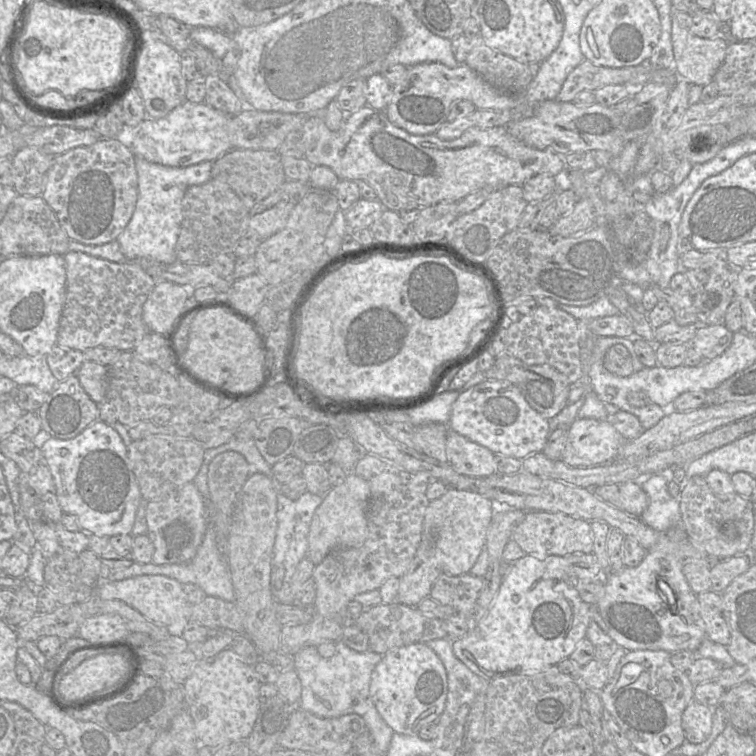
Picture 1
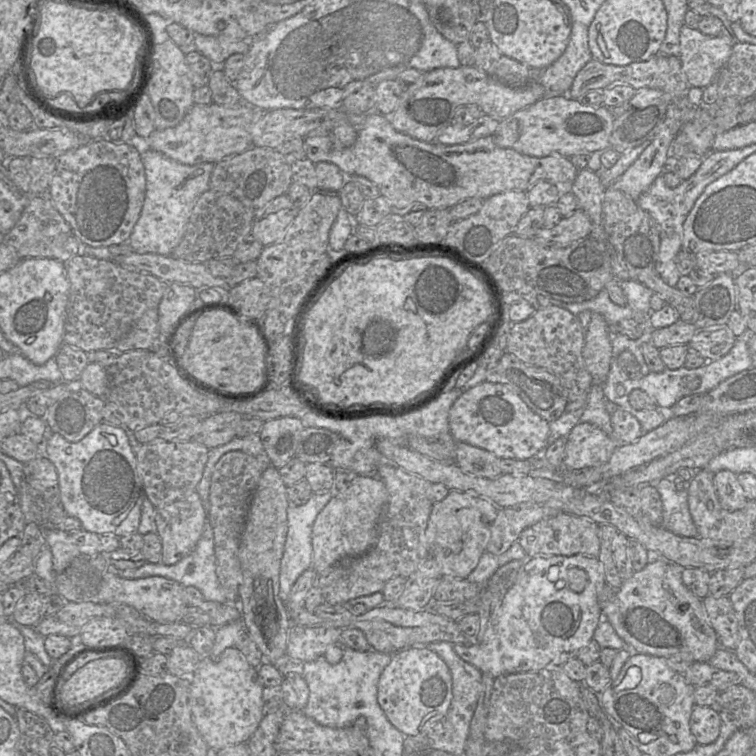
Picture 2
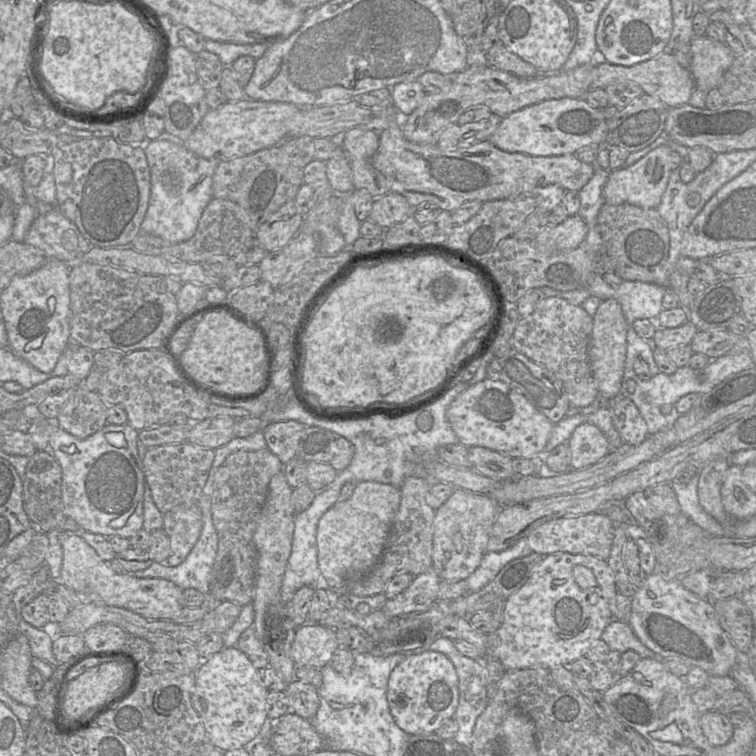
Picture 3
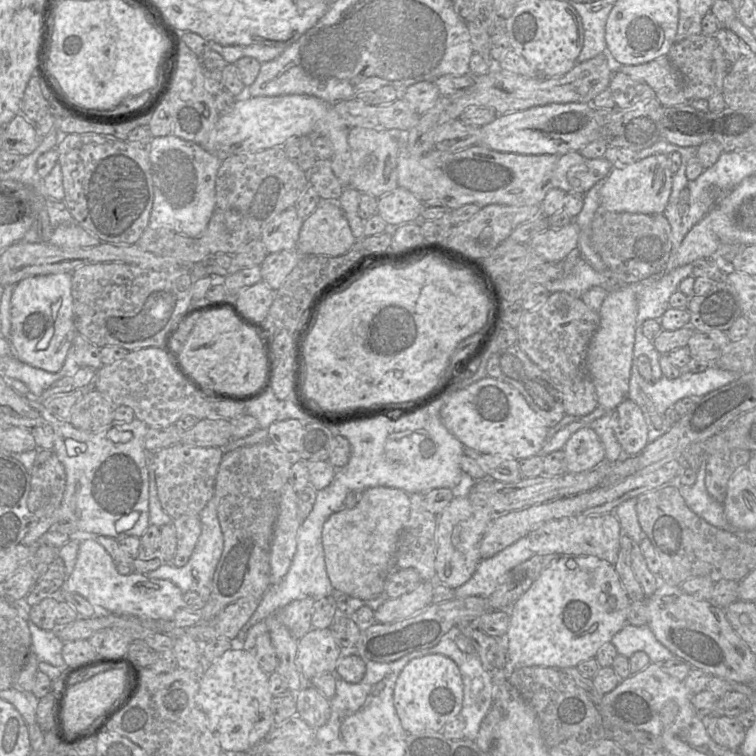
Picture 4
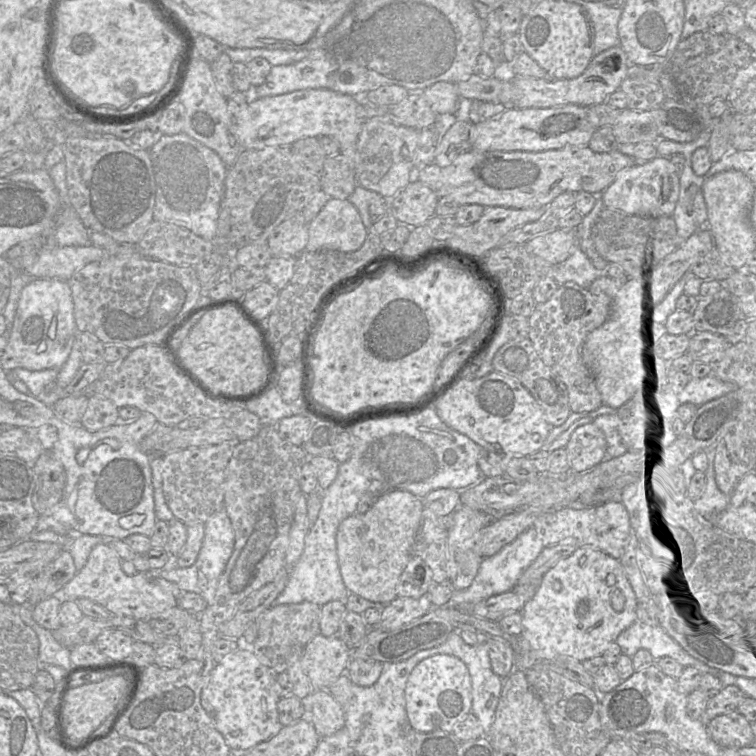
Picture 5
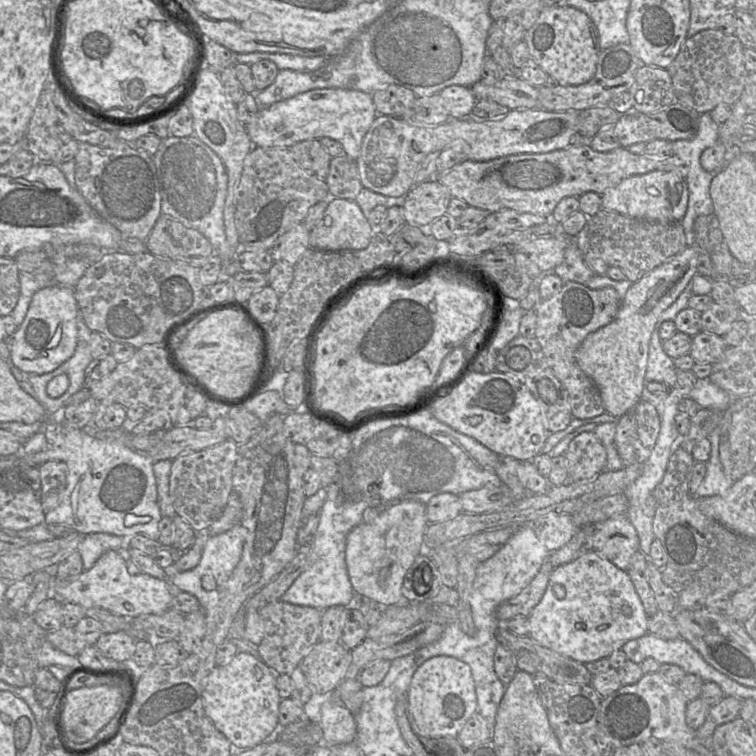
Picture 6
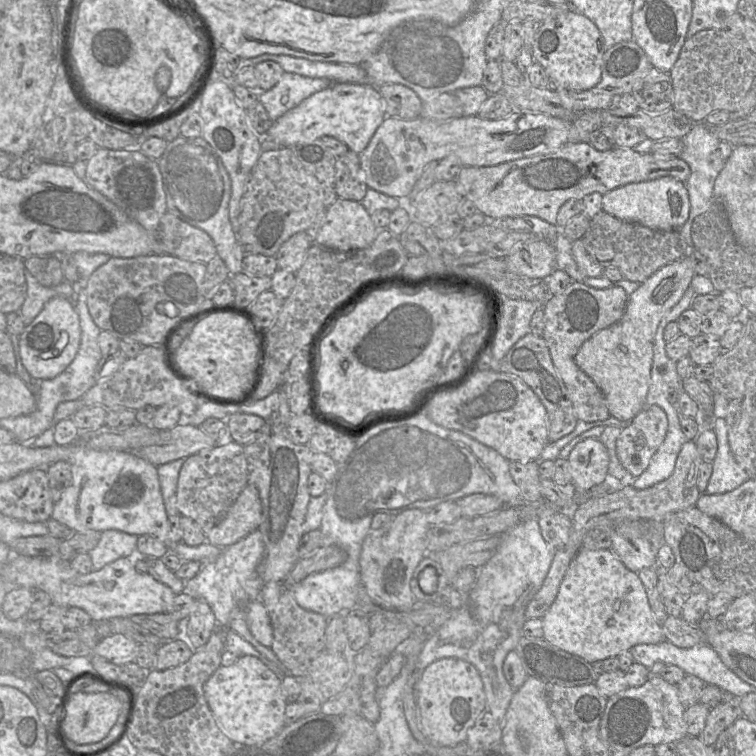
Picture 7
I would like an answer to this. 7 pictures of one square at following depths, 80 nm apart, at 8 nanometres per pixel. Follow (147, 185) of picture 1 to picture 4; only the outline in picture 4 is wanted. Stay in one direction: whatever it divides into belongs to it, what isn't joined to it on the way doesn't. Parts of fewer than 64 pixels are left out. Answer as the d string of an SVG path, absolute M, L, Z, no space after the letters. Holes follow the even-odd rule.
M174 135L153 137L148 147L154 185L149 228L167 228L187 237L200 236L216 205L216 178L221 158L197 143Z

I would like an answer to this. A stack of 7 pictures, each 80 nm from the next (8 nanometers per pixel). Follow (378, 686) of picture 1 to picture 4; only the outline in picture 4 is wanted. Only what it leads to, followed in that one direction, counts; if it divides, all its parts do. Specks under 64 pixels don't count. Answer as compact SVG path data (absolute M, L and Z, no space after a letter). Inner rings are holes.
M442 654L414 658L401 671L394 688L394 706L408 733L439 731L458 716L463 705L463 681L457 664Z

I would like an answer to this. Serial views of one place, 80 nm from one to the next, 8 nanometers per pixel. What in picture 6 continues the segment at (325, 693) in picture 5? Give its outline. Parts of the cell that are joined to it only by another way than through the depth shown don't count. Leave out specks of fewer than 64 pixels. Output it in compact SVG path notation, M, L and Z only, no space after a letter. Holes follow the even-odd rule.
M334 699L322 704L320 723L324 744L348 744L356 737L357 725L354 714Z

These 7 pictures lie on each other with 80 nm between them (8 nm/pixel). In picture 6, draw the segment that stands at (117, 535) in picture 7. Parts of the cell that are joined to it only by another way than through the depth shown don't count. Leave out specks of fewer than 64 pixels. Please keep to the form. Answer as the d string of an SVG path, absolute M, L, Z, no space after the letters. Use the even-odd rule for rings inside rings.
M92 533L83 535L83 539L77 547L83 560L84 570L89 570L98 558L109 550L125 550L127 538L109 533Z

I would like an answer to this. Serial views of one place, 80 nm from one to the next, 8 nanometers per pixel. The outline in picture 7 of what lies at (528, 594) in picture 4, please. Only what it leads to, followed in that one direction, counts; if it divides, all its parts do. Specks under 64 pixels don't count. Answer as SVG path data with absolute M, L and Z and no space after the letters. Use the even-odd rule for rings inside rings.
M611 549L580 550L570 563L556 598L542 617L543 638L553 646L580 656L589 663L616 657L638 644L657 644L665 640L638 573L624 566Z

